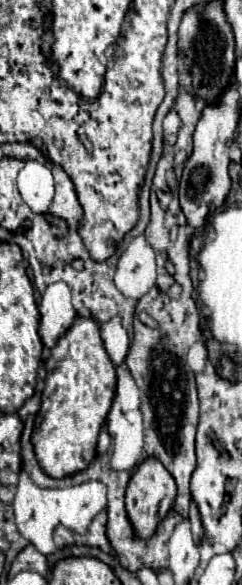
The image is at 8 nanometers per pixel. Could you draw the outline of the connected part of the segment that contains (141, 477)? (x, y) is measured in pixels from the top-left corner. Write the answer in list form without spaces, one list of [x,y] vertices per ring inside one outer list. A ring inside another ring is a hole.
[[[147,458],[143,464],[139,464],[135,468],[135,472],[131,476],[131,482],[127,486],[127,492],[125,492],[125,510],[127,510],[127,518],[129,518],[137,538],[149,540],[157,532],[161,520],[173,508],[175,490],[177,488],[175,488],[175,482],[173,482],[171,474],[155,458]]]

